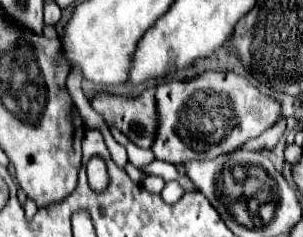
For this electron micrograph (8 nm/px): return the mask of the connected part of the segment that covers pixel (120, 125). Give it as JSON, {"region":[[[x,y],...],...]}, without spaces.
{"region":[[[146,89],[136,99],[98,95],[92,99],[92,107],[104,117],[108,127],[130,133],[130,141],[134,145],[150,149],[156,135],[154,89]]]}

